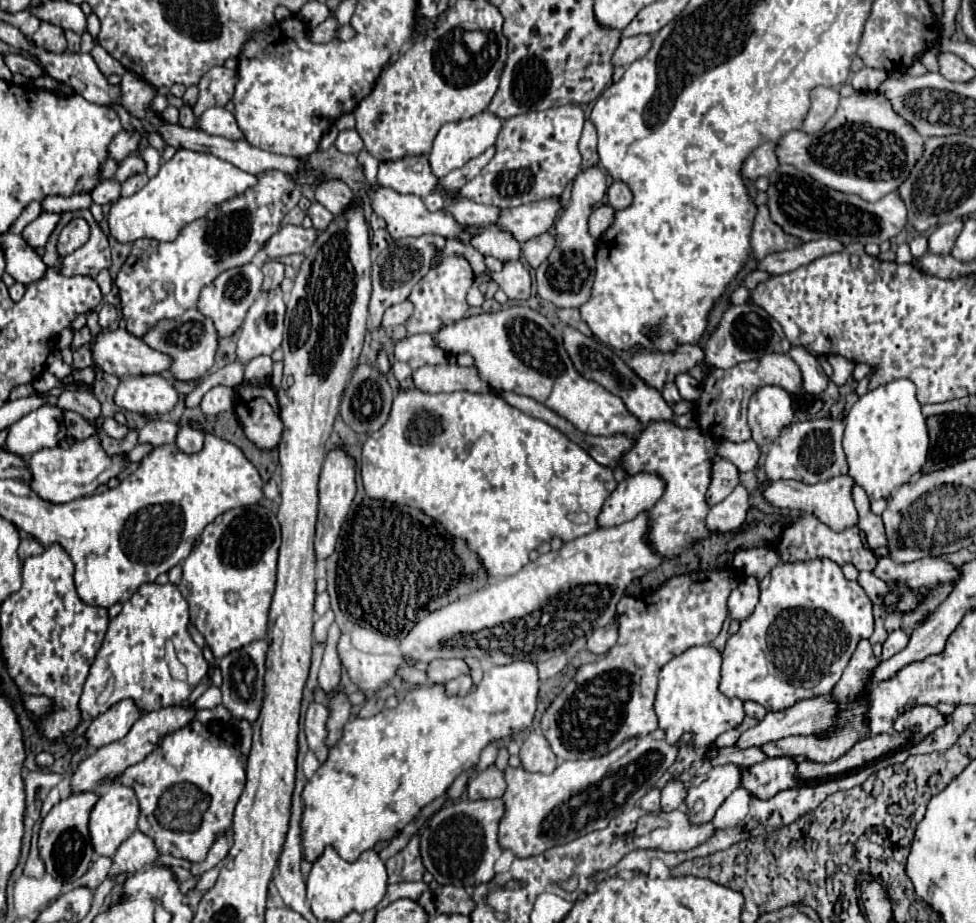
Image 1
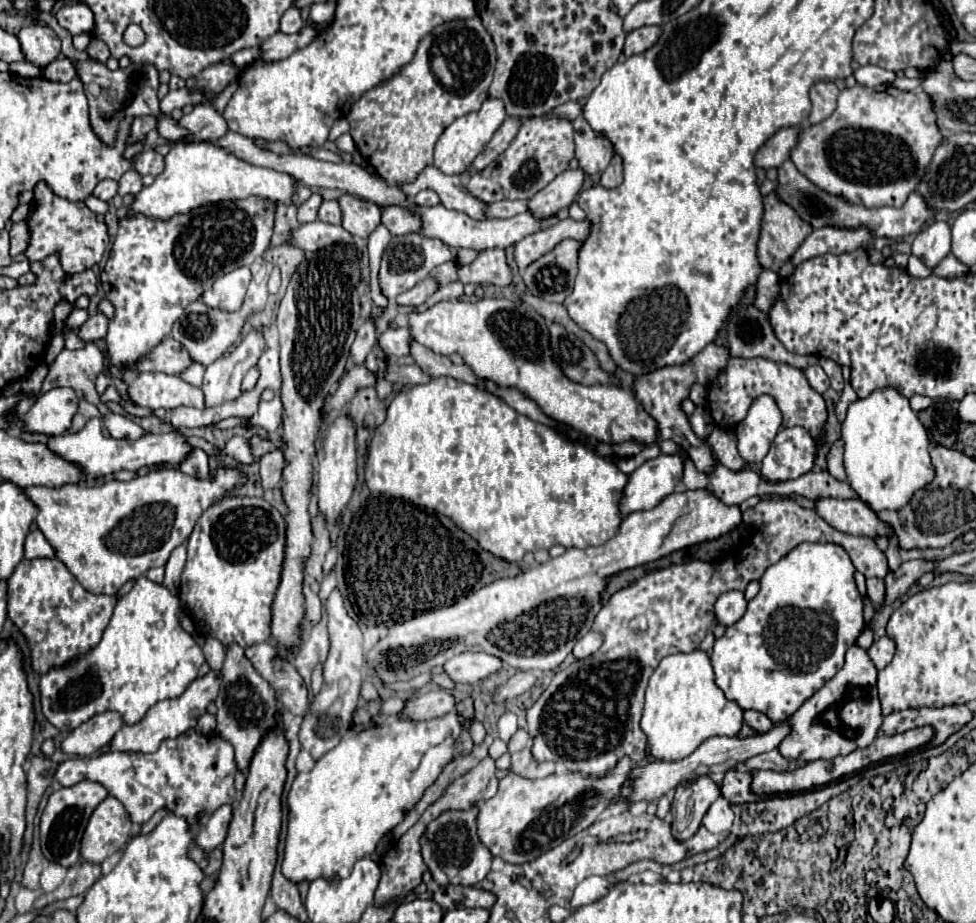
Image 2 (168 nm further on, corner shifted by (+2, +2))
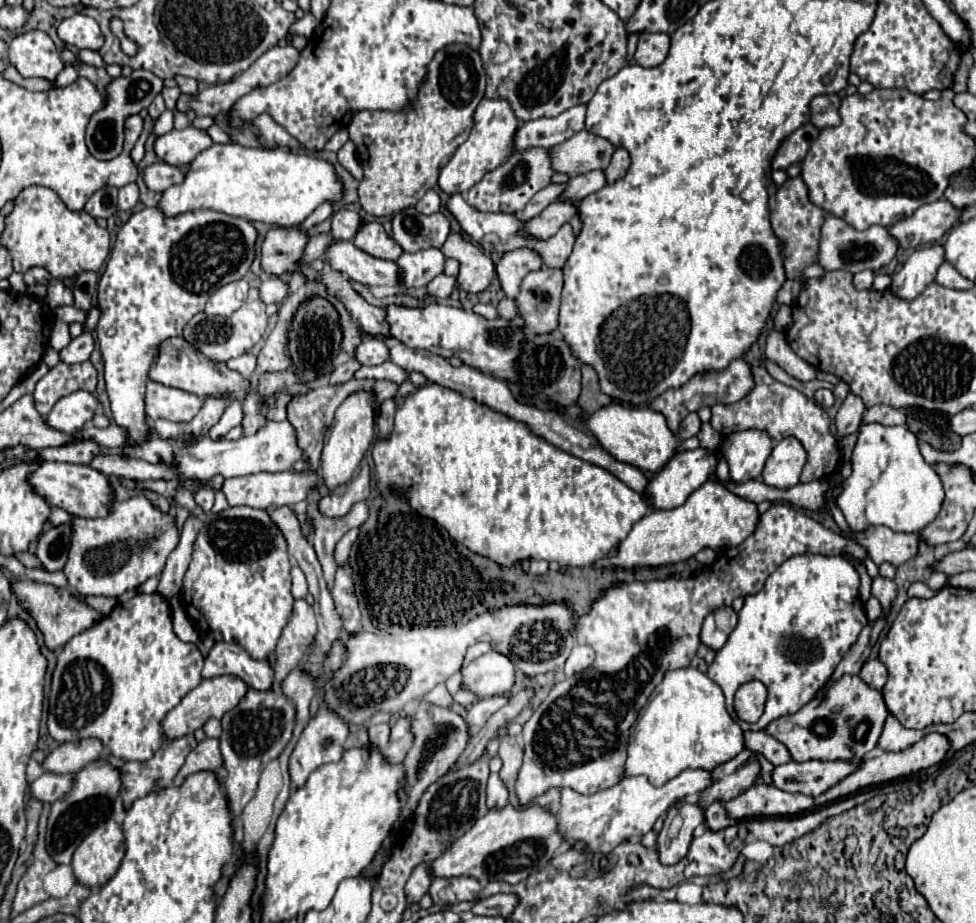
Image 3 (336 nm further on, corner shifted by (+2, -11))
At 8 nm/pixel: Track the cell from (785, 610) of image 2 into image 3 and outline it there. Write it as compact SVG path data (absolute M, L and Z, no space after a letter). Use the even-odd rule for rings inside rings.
M797 554L785 560L765 582L763 590L747 596L745 606L739 612L739 622L731 632L725 646L715 654L713 664L709 666L709 678L717 682L725 694L727 712L743 730L765 730L769 722L795 714L801 706L811 702L819 690L823 690L841 658L857 642L859 632L867 624L867 616L859 602L859 574L857 570L841 556L821 556L821 554ZM759 680L767 688L767 704L759 722L749 724L737 720L733 710L733 696L739 686Z

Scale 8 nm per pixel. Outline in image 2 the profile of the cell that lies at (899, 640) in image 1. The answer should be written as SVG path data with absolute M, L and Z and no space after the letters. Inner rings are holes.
M881 637L867 649L867 655L871 657L877 669L883 669L885 665L889 665L893 659L893 653L895 653L895 645L893 645L893 639L889 637Z

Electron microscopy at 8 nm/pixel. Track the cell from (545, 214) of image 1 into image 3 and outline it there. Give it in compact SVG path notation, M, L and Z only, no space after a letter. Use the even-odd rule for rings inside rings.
M593 170L593 172L571 178L567 188L559 194L557 200L561 200L561 202L579 202L579 200L597 192L603 186L605 186L605 174L601 170Z

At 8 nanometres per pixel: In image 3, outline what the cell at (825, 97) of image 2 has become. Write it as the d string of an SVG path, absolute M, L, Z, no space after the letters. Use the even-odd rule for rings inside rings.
M817 96L811 102L811 124L815 128L827 128L827 126L839 126L839 96Z

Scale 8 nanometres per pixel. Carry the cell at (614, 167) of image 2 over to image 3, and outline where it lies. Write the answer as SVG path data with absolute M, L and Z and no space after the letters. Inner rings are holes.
M617 148L615 154L613 154L613 160L609 164L609 168L605 170L605 178L607 178L607 184L613 184L615 180L623 178L629 170L629 154L627 150L623 148Z

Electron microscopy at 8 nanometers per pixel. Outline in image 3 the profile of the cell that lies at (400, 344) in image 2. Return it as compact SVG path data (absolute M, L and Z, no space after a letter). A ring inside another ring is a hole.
M365 338L361 346L355 350L355 358L363 366L379 366L389 360L389 348L385 346L383 340L377 338Z

